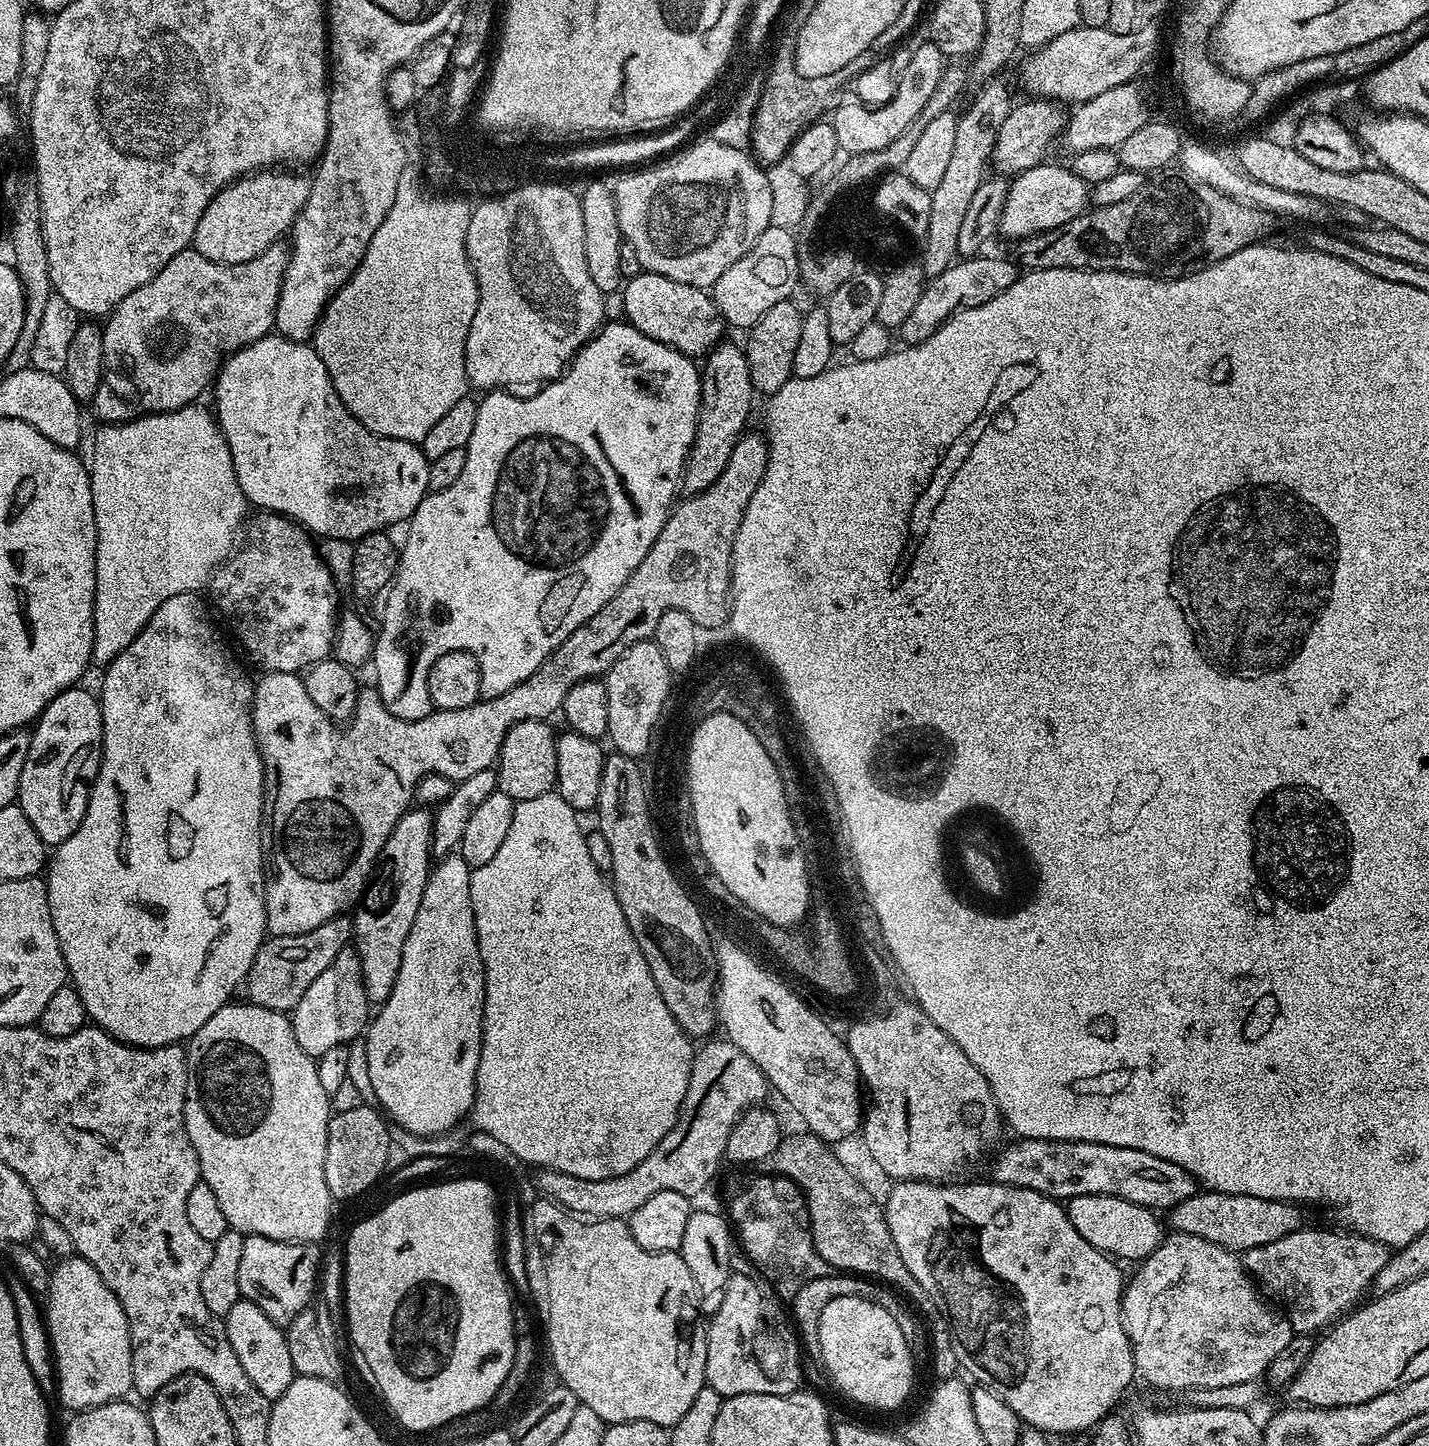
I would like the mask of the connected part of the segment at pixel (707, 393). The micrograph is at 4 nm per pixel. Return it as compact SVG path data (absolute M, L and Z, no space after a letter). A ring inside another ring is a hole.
M721 342L708 353L702 364L700 378L700 425L696 427L696 437L688 451L688 461L684 463L682 488L685 493L704 492L714 482L718 474L726 470L730 454L740 437L745 435L748 419L752 416L752 396L754 389L750 378L748 354L743 347Z

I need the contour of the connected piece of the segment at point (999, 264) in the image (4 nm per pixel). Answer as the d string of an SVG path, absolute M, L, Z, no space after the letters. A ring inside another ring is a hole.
M981 254L957 259L942 274L931 277L922 290L922 298L914 305L914 311L907 316L906 322L898 329L898 336L904 339L905 345L921 344L940 328L944 321L949 320L956 312L974 306L982 306L990 302L990 298L998 298L1002 290L1010 290L1014 282L1022 274L1015 259L1004 256L988 256Z

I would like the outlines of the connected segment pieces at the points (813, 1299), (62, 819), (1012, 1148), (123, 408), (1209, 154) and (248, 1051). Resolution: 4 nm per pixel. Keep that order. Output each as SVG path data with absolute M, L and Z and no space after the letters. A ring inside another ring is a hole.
M833 1274L826 1278L814 1278L814 1282L806 1282L806 1286L802 1286L802 1290L798 1290L796 1297L791 1300L790 1308L792 1308L793 1316L791 1319L794 1321L799 1343L805 1353L817 1351L816 1331L818 1322L822 1318L822 1310L826 1310L826 1302L834 1302L834 1298L846 1298L847 1296L866 1298L870 1302L882 1306L882 1310L886 1310L886 1314L890 1314L890 1318L894 1318L894 1322L898 1322L898 1330L902 1330L902 1338L906 1338L913 1357L920 1358L920 1356L929 1355L930 1336L925 1325L924 1328L920 1325L921 1317L891 1287L880 1282L873 1282L859 1274Z
M84 686L67 688L49 702L39 720L35 721L31 734L30 754L26 754L26 766L22 766L18 803L26 818L30 818L30 826L38 830L38 838L42 838L46 846L55 846L66 842L66 838L78 830L86 814L92 781L100 771L100 757L104 754L104 723L100 701L93 693L91 696Z
M1020 1138L1015 1142L1017 1144L1005 1143L995 1153L997 1156L992 1164L991 1179L997 1184L1029 1188L1061 1202L1073 1200L1082 1194L1102 1194L1110 1198L1126 1198L1126 1202L1153 1210L1171 1210L1198 1192L1197 1180L1182 1170L1178 1162L1146 1154L1146 1150L1081 1140Z
M283 243L271 244L258 258L241 264L223 264L210 262L210 258L202 258L195 248L183 248L150 282L138 286L134 294L126 294L122 302L109 312L103 321L102 346L105 357L120 356L116 364L116 372L109 371L101 378L97 392L91 398L90 407L96 411L97 421L105 424L125 424L134 420L145 410L148 412L173 412L182 410L182 406L197 403L204 391L209 391L228 357L233 356L240 348L247 344L258 342L269 335L276 326L276 311L280 297L280 284L284 281L284 266L288 258L289 249L283 248ZM173 320L182 331L188 335L188 348L181 350L177 356L151 356L147 352L148 343L152 335L163 324ZM148 376L148 392L143 392L136 383Z
M1198 142L1181 143L1181 151L1178 157L1178 164L1181 164L1181 171L1189 178L1209 185L1212 189L1218 190L1227 197L1233 198L1234 202L1239 202L1244 206L1250 206L1254 209L1266 210L1268 213L1283 218L1298 218L1306 221L1306 224L1322 224L1330 211L1329 205L1316 198L1306 195L1296 194L1273 188L1264 182L1256 181L1241 169L1231 166L1210 147Z
M241 1002L224 1004L198 1030L186 1044L188 1057L188 1077L186 1078L186 1098L184 1099L184 1125L186 1134L194 1148L194 1154L200 1163L200 1179L214 1190L218 1198L218 1206L222 1206L222 1214L226 1214L229 1229L242 1232L245 1236L261 1236L274 1238L291 1244L314 1244L323 1241L328 1232L328 1223L332 1220L334 1201L330 1190L326 1186L326 1138L328 1137L328 1123L332 1121L334 1107L330 1101L330 1094L322 1090L318 1078L316 1060L298 1046L298 1038L294 1038L292 1021L287 1015L278 1010L266 1010L266 1006L258 1006Z

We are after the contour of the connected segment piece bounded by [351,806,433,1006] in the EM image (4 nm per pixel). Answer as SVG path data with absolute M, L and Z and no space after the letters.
M413 806L398 818L394 830L390 830L390 838L386 838L386 846L382 853L383 863L388 863L384 873L365 888L363 896L355 909L356 916L351 917L354 947L358 958L362 962L362 982L373 1005L379 1006L386 998L390 998L390 990L394 990L394 982L398 982L398 970L402 966L402 946L406 937L410 935L410 926L414 926L414 917L418 915L418 906L422 906L422 890L426 890L426 882L430 871L430 862L433 859L432 843L433 813L424 806Z

